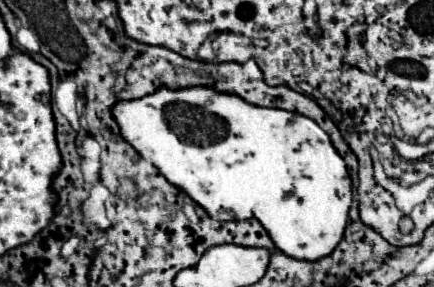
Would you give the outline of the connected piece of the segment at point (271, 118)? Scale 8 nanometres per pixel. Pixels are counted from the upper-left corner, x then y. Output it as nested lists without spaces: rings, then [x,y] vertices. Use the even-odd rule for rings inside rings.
[[[162,85],[154,93],[144,95],[140,99],[116,101],[112,105],[112,117],[118,123],[120,135],[124,137],[124,141],[128,141],[146,161],[150,161],[172,185],[182,187],[182,191],[186,191],[198,205],[202,205],[212,219],[216,219],[216,221],[258,219],[262,223],[262,227],[266,227],[266,231],[268,231],[270,239],[274,241],[274,245],[282,253],[286,253],[286,255],[290,255],[294,259],[306,259],[306,261],[322,259],[322,257],[330,255],[336,249],[336,245],[340,243],[340,239],[344,235],[346,219],[348,219],[348,209],[350,209],[350,203],[352,203],[350,177],[348,177],[348,171],[346,171],[346,163],[338,155],[334,145],[330,143],[330,137],[312,119],[308,119],[308,117],[304,117],[300,113],[284,111],[284,109],[268,109],[268,107],[250,105],[248,101],[244,101],[242,97],[238,97],[234,93],[222,93],[222,91],[216,91],[214,87],[208,87],[208,85],[184,87],[184,89],[168,89],[168,87]]]

